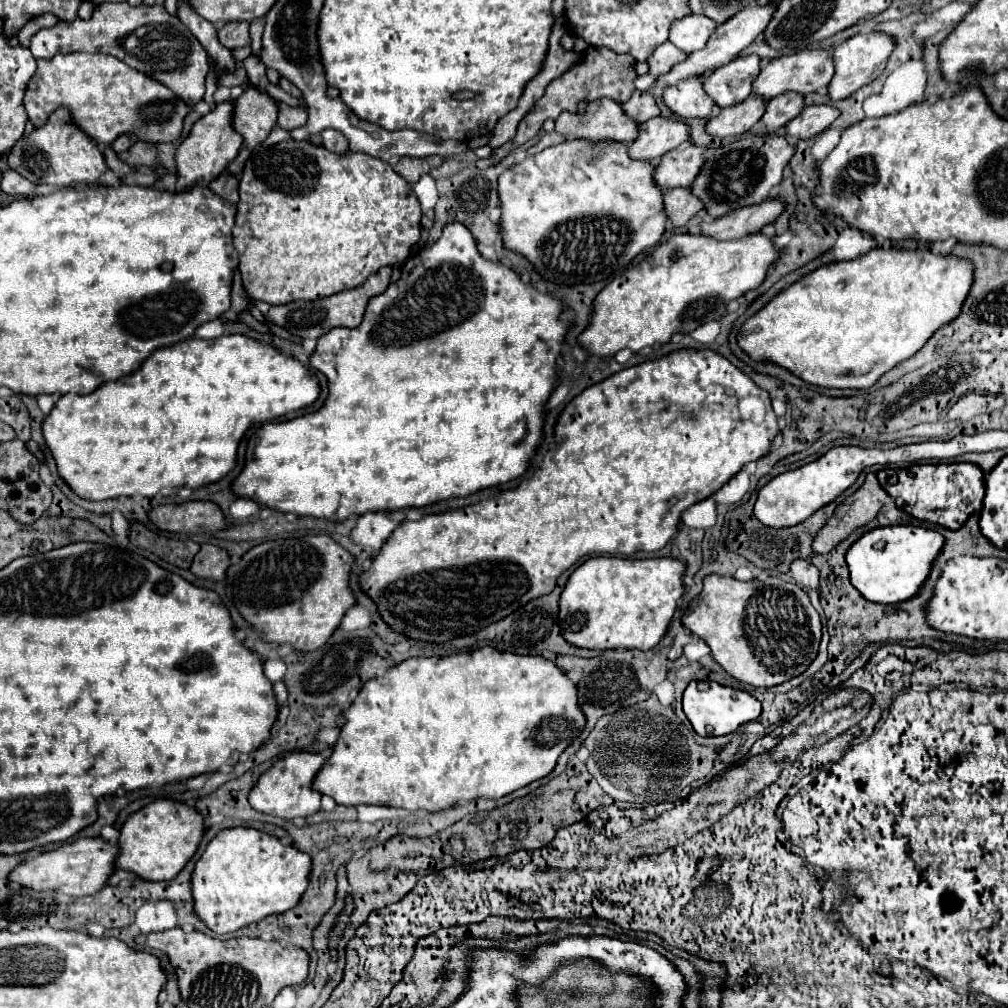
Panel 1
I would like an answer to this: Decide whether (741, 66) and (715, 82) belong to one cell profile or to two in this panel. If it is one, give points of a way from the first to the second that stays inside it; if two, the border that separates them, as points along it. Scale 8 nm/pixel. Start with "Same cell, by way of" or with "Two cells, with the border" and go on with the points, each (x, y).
Same cell, by way of (727, 73)

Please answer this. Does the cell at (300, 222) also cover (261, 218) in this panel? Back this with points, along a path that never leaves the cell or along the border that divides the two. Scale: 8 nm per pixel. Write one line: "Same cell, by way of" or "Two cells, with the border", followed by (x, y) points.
Same cell, by way of (260, 220)

